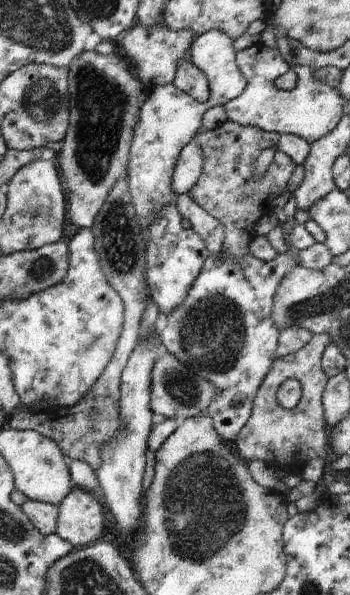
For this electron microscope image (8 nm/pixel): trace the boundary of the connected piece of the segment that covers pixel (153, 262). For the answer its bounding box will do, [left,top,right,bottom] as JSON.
[145,202,210,317]

